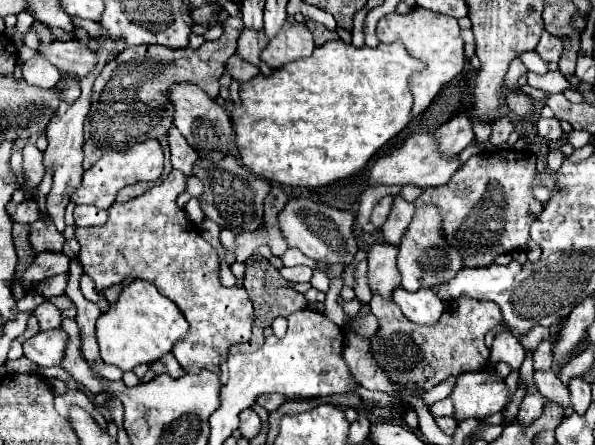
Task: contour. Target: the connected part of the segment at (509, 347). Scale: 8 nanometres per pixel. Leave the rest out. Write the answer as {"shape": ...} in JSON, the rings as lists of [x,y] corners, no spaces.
{"shape":[[[504,331],[504,333],[496,335],[496,339],[492,343],[492,355],[490,355],[488,365],[494,365],[498,361],[504,361],[514,371],[518,371],[520,365],[522,365],[522,361],[524,361],[524,357],[526,357],[526,351],[520,345],[520,341],[516,341],[508,331]]]}

